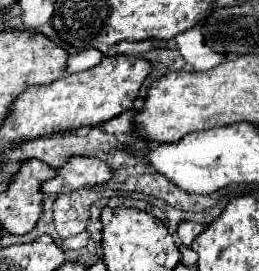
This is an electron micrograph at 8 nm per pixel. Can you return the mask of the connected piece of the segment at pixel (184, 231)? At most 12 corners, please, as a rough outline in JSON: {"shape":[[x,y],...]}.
{"shape":[[182,221],[176,235],[186,247],[204,231],[196,221]]}

